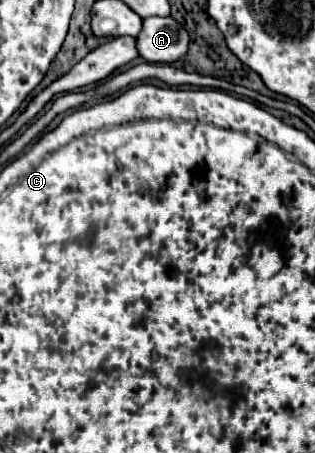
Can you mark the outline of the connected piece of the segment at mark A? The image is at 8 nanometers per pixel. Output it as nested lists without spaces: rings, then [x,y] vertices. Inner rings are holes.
[[[147,17],[137,35],[137,51],[149,63],[175,63],[187,53],[189,35],[173,17]]]

